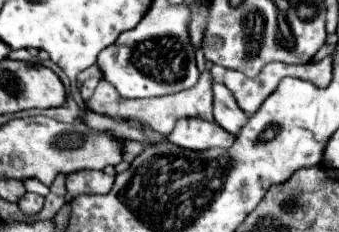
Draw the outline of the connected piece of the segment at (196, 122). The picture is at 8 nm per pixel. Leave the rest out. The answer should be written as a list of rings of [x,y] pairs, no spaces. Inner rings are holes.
[[[196,117],[178,119],[172,133],[166,137],[168,141],[194,151],[204,151],[212,147],[230,147],[234,135],[226,133],[216,121],[204,121]]]

